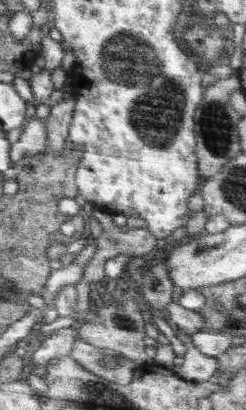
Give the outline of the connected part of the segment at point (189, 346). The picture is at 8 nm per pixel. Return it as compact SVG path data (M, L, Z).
M177 329L175 334L186 346L184 354L184 364L174 366L171 371L190 382L209 381L219 374L219 360L214 356L206 356L199 352L191 339L191 335L182 329Z

